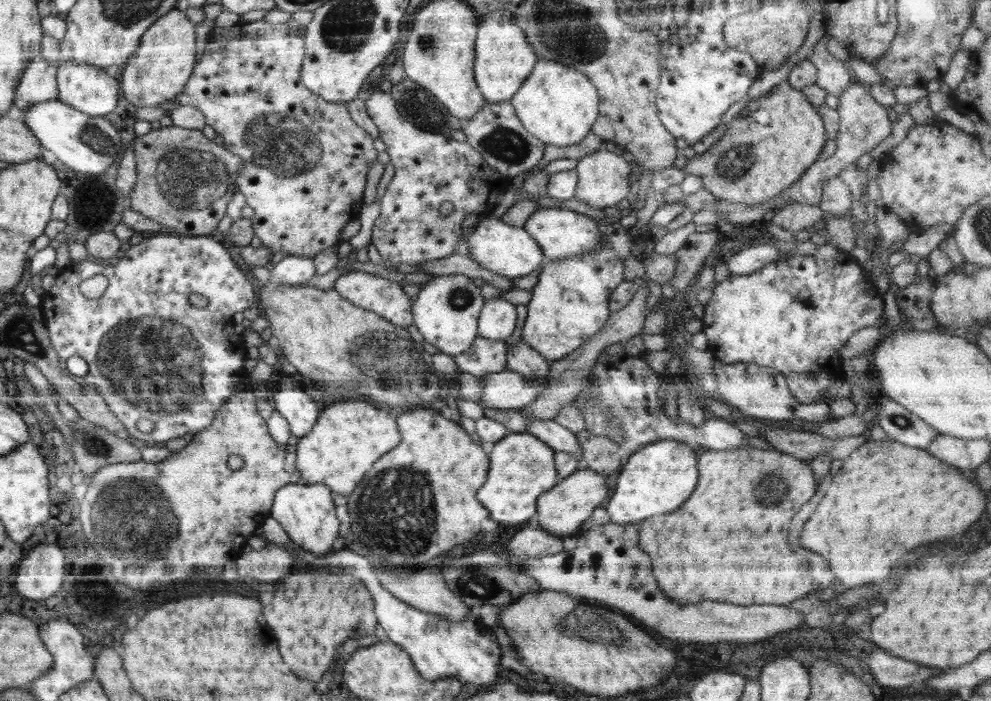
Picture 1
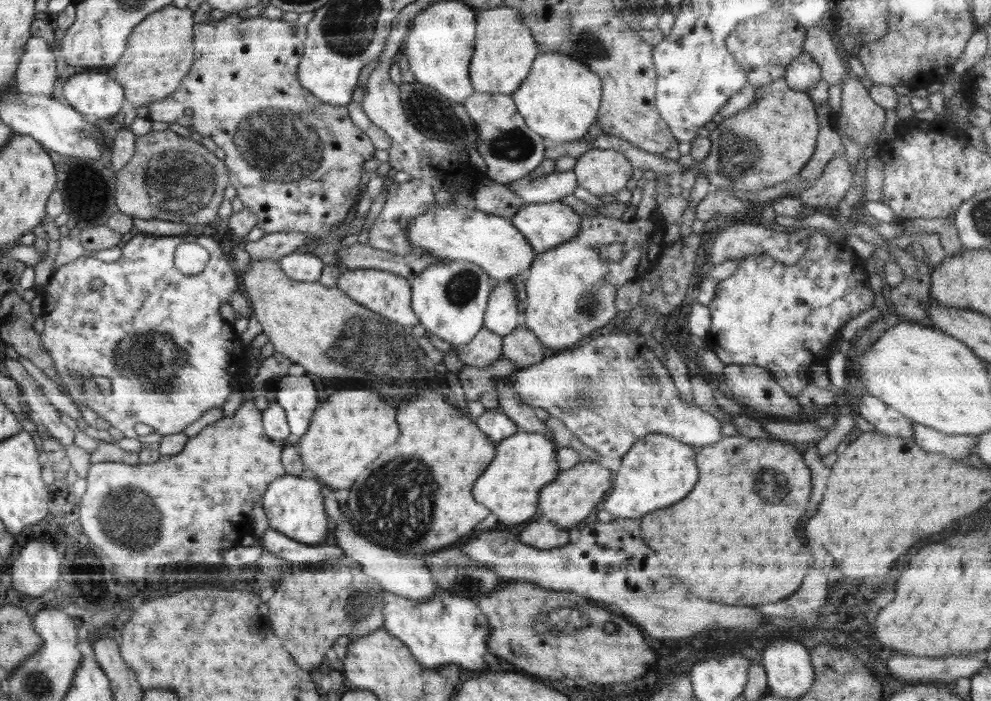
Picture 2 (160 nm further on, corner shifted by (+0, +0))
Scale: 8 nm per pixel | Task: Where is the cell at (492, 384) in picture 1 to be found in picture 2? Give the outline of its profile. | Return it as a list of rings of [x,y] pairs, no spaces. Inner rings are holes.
[[[637,330],[590,337],[578,346],[557,351],[538,364],[521,369],[505,381],[526,404],[536,408],[543,416],[558,418],[584,446],[593,448],[610,461],[620,460],[636,441],[654,433],[673,436],[697,449],[714,444],[723,437],[721,422],[695,403],[678,396],[665,362],[646,345]]]

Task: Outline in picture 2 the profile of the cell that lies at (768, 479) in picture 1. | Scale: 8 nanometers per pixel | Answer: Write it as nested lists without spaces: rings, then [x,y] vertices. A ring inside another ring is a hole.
[[[742,435],[725,436],[718,442],[701,448],[702,450],[697,449],[695,458],[698,470],[700,470],[698,484],[692,488],[692,492],[684,500],[680,500],[680,504],[672,504],[672,508],[649,512],[640,518],[642,540],[653,551],[656,551],[663,575],[675,576],[676,580],[680,580],[680,584],[684,584],[684,588],[688,588],[692,594],[696,594],[702,600],[712,600],[712,602],[722,602],[722,604],[732,604],[732,606],[738,606],[738,604],[750,606],[750,604],[766,604],[766,602],[778,602],[782,598],[788,598],[792,592],[796,592],[800,588],[802,578],[808,574],[810,558],[812,558],[808,554],[806,546],[796,538],[798,518],[806,512],[806,504],[808,504],[810,492],[812,492],[812,478],[810,478],[808,466],[804,464],[803,455],[790,443],[768,439],[750,439]]]

